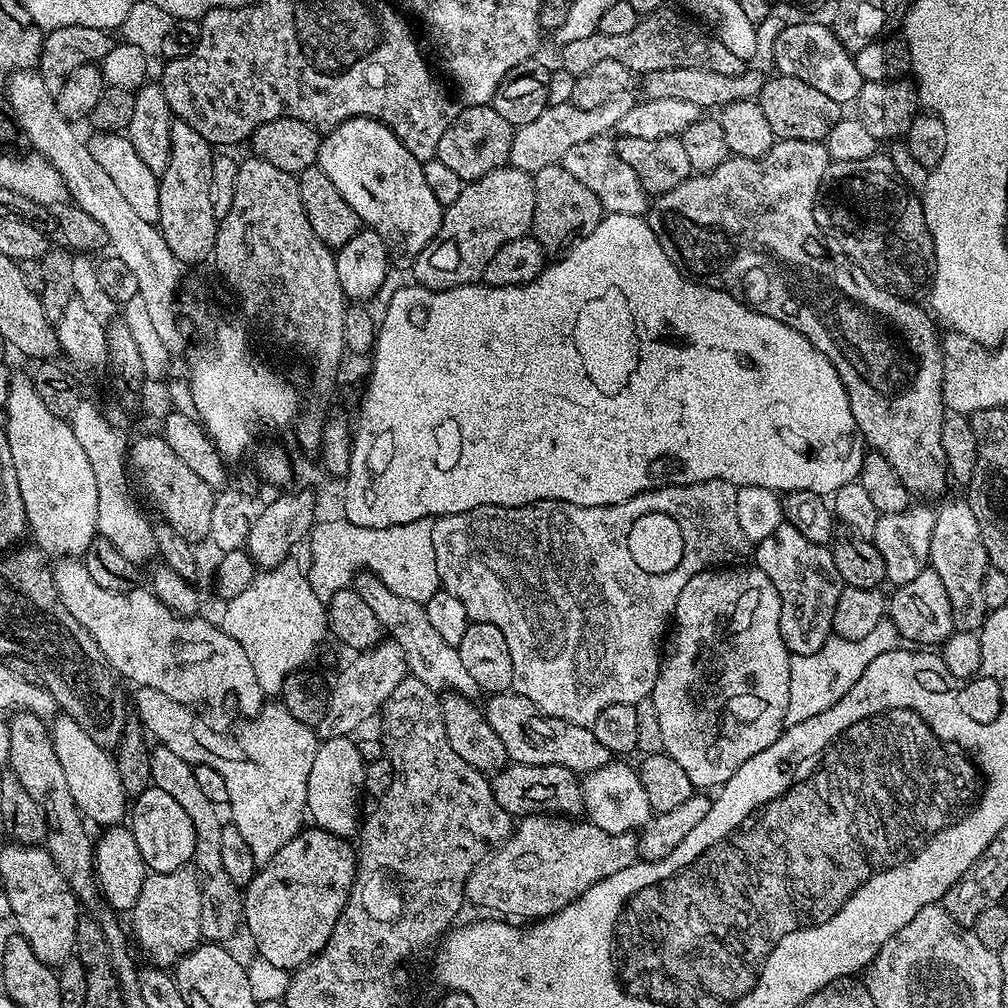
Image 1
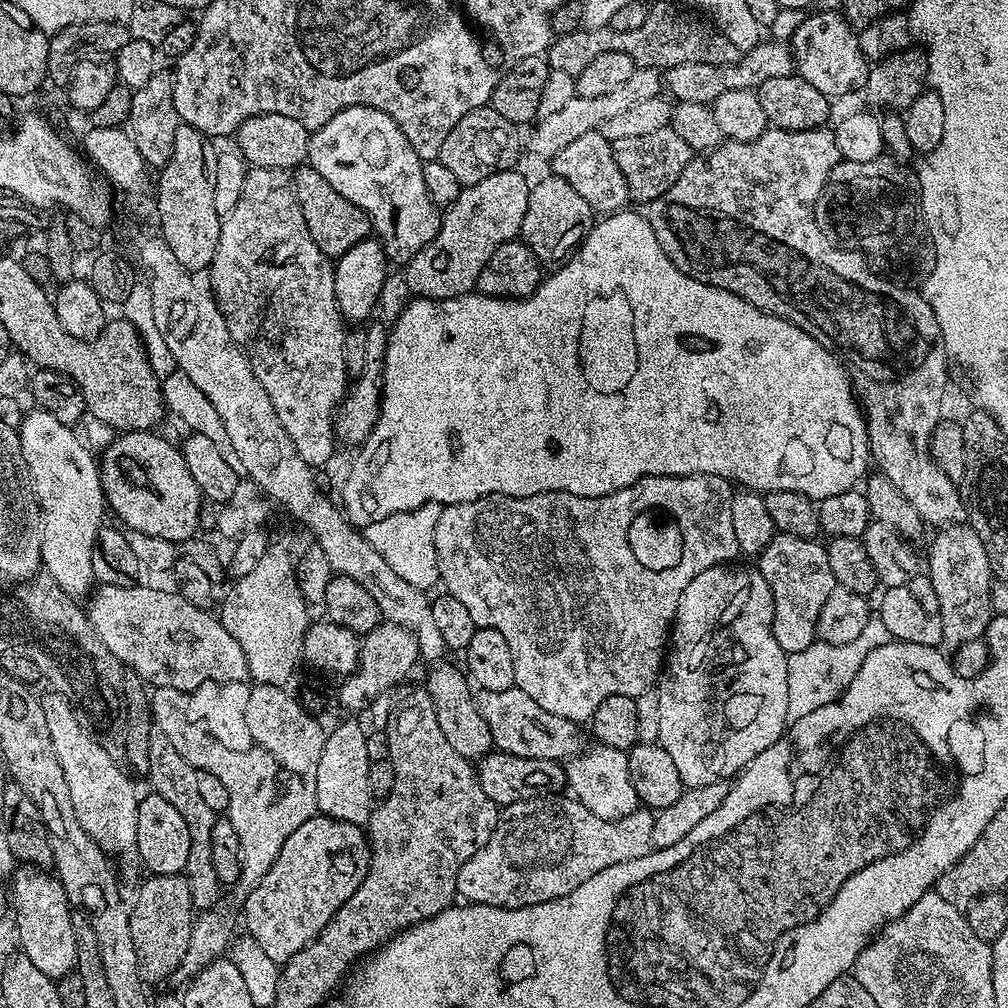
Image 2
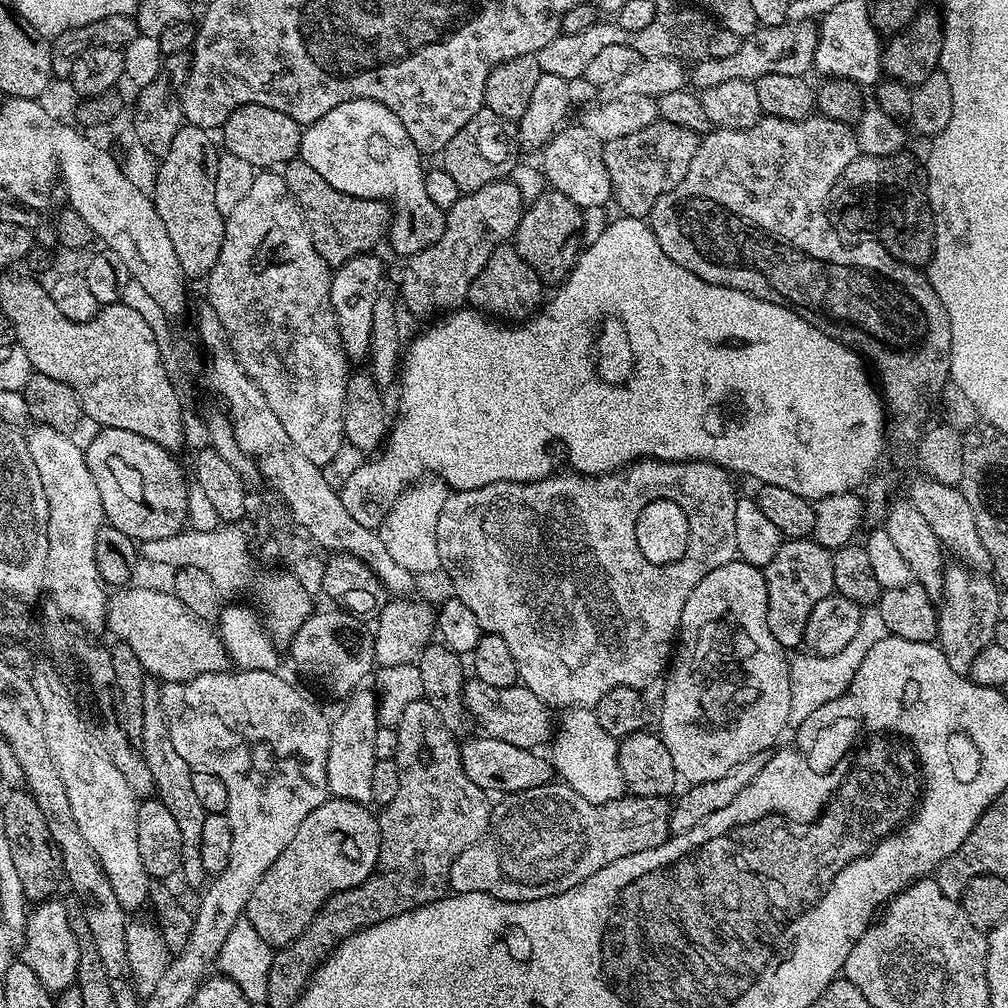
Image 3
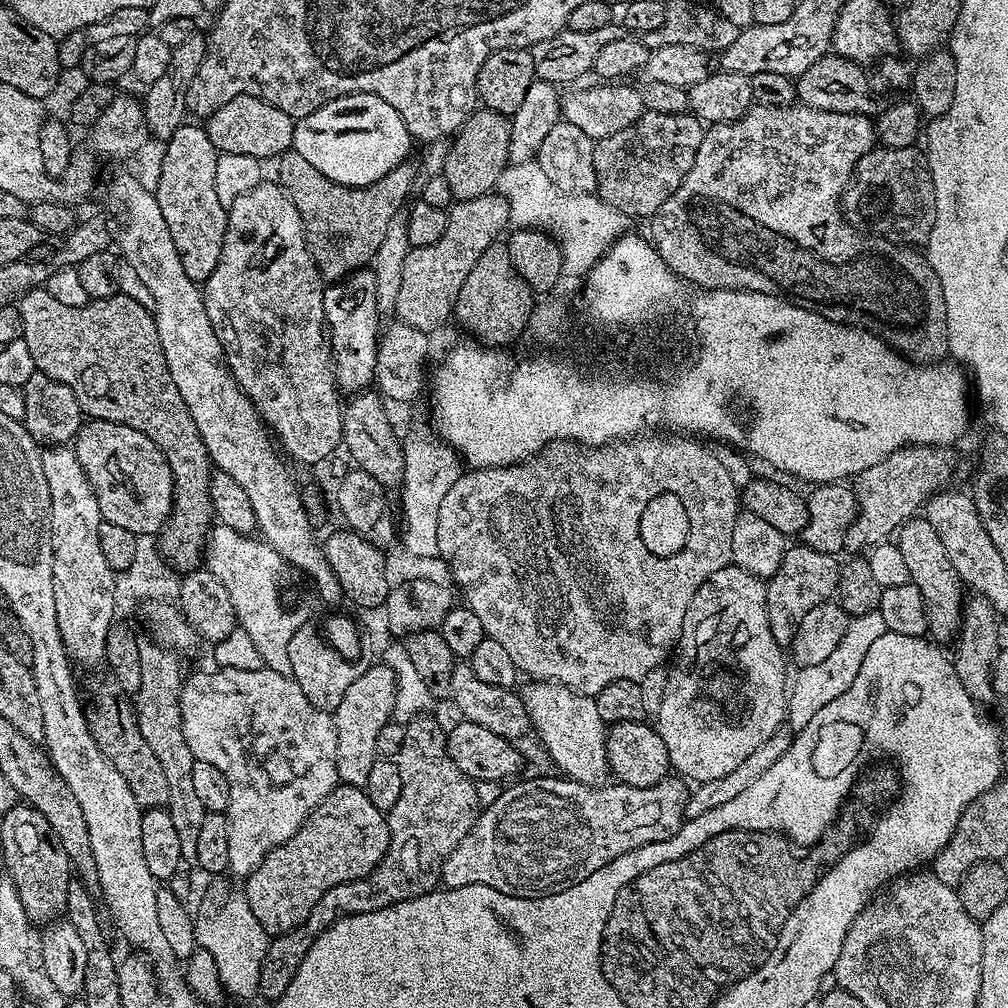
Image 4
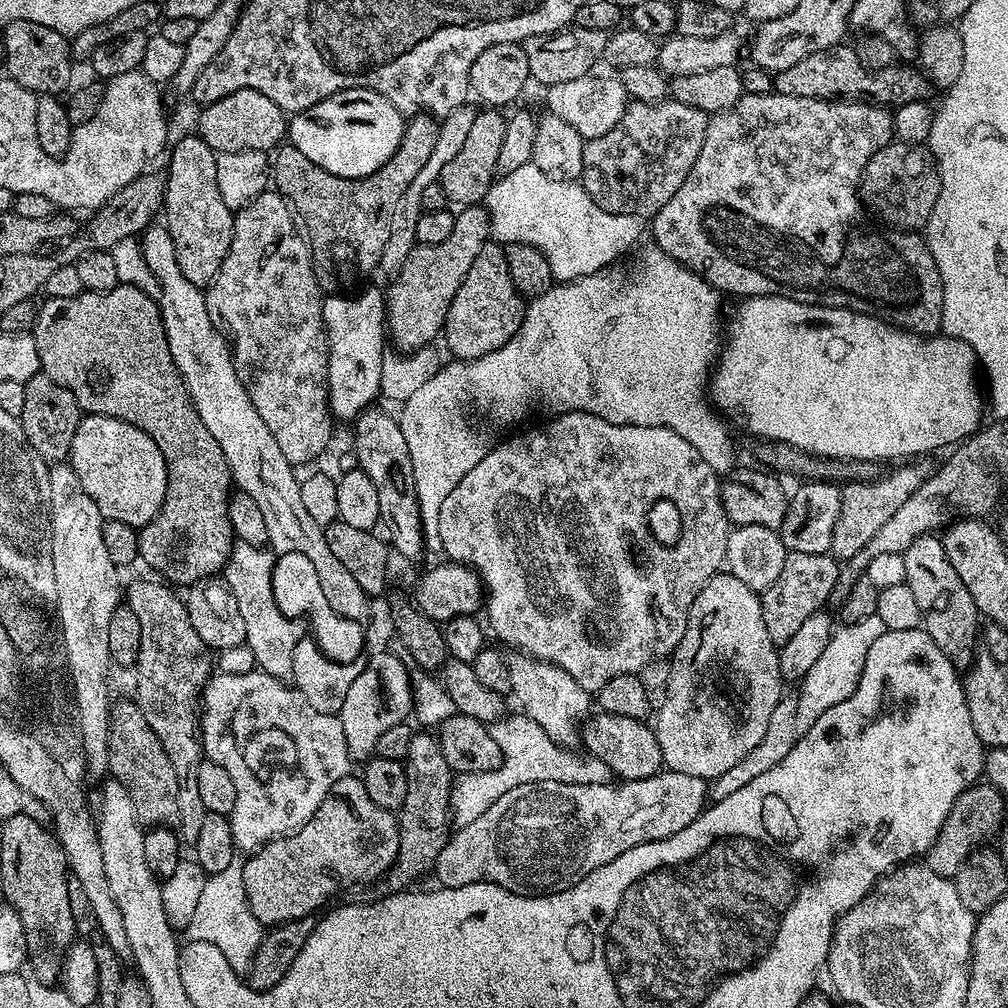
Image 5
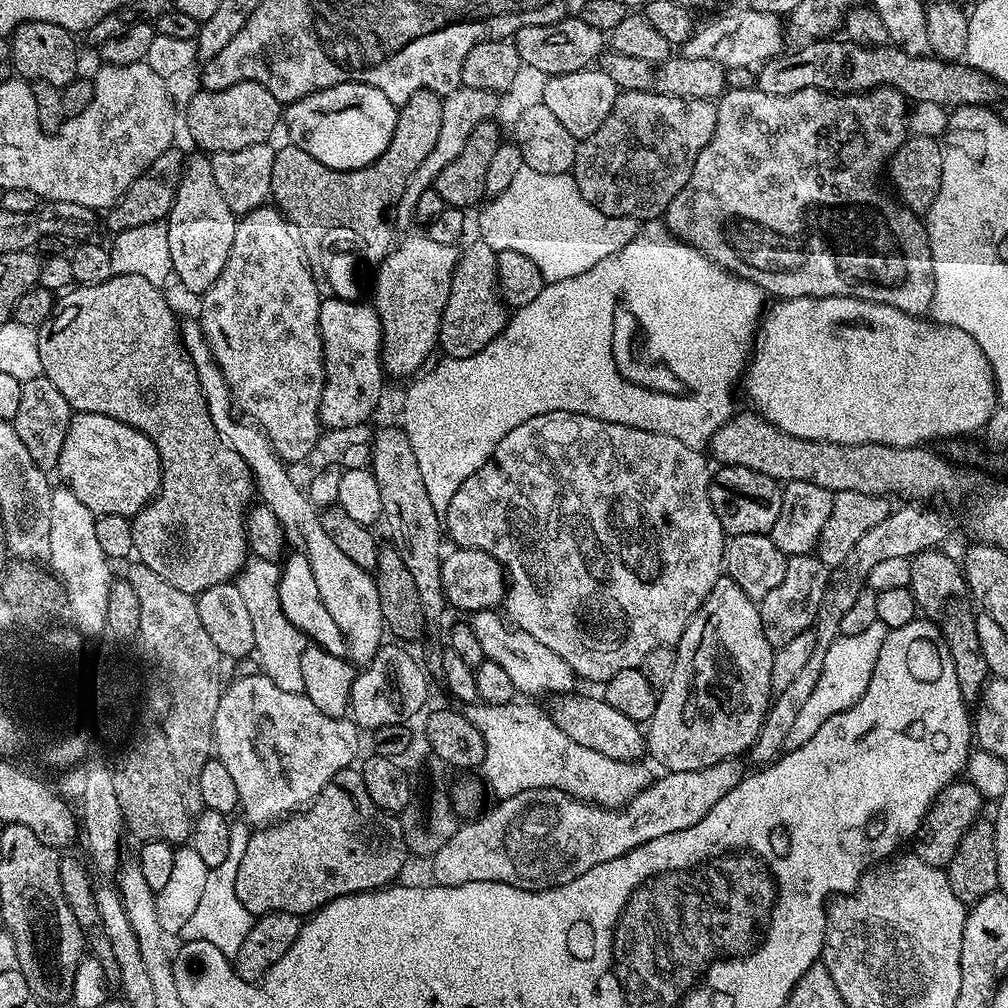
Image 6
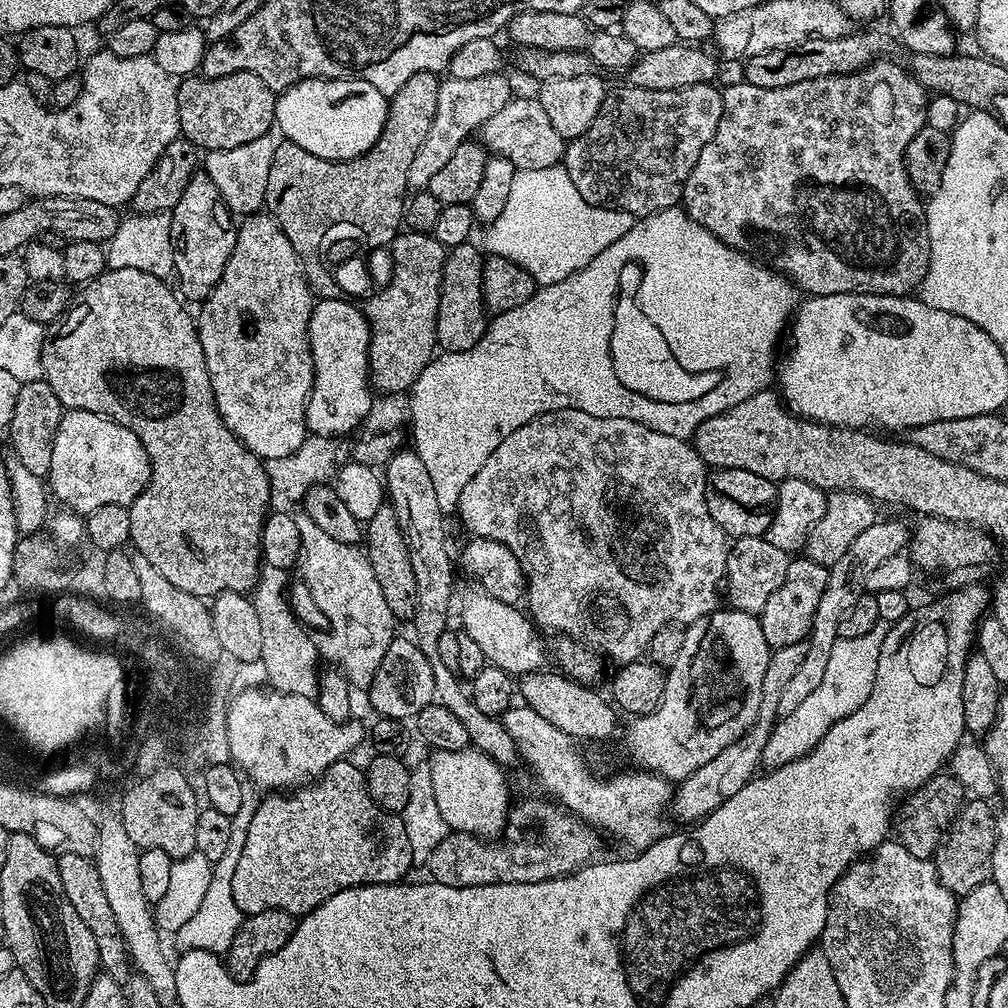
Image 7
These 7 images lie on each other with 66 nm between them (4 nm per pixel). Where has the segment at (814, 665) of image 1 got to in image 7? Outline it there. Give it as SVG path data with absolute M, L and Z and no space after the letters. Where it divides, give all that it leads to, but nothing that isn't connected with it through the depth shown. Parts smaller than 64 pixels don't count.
M881 622L874 626L874 630L862 634L862 638L838 639L834 642L822 682L802 702L798 702L792 712L783 713L773 726L770 738L766 738L766 750L762 750L765 769L786 766L786 762L794 762L814 750L834 722L854 714L854 710L858 710L858 706L870 698L878 670L878 654L888 630L889 625Z

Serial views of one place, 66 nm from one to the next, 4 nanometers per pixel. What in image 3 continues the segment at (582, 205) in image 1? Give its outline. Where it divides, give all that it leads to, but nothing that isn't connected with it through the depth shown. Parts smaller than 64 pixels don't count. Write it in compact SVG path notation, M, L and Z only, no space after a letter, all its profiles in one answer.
M545 190L525 207L516 227L514 246L546 286L559 286L578 259L585 213L566 194Z

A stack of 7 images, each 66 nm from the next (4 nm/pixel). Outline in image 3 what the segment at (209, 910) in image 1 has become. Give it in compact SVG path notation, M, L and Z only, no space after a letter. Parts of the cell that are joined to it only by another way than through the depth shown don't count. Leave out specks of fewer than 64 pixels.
M152 682L144 685L142 738L138 741L138 748L144 761L150 766L150 772L154 774L158 798L178 821L178 830L182 833L182 877L184 876L185 882L193 884L197 890L203 889L206 884L206 873L202 866L202 822L206 813L202 802L198 802L197 796L194 795L194 769L188 765L186 758L182 758L182 754L178 754L178 750L174 750L174 742L170 742L168 720L160 705L160 688Z

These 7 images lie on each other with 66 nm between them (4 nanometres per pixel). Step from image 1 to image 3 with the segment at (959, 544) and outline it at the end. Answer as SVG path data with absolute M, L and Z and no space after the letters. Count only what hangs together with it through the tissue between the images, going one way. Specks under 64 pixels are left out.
M952 562L944 570L944 594L938 604L938 646L946 654L946 662L961 674L972 671L974 658L995 638L995 627L1001 620L999 602L1002 595L991 575L973 570L959 562Z

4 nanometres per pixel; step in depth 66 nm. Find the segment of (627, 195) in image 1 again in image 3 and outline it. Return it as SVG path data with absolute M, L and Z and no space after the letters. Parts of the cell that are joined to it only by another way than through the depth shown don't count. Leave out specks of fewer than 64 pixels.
M582 126L568 127L561 127L551 142L544 145L542 175L555 191L566 194L570 202L574 202L581 210L603 209L604 203L612 200L612 183L604 157L605 141L594 138L594 134Z

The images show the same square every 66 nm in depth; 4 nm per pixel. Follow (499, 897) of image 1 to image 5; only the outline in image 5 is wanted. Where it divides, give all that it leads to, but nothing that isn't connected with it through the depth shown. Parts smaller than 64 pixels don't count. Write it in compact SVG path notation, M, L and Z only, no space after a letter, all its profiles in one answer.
M661 770L654 773L650 778L642 778L641 780L626 780L607 784L530 782L526 786L514 786L514 790L502 794L502 798L498 798L498 802L494 802L494 806L490 806L490 810L486 810L486 814L474 818L474 822L470 822L470 826L456 828L449 835L446 846L442 846L442 850L436 859L434 876L440 879L437 881L439 887L442 888L470 886L474 882L490 882L502 886L514 894L522 894L523 896L544 896L548 892L561 892L578 882L582 882L582 878L586 878L591 872L598 870L598 866L606 866L606 862L614 862L614 858L618 858L618 854L626 854L626 850L630 850L634 846L654 842L662 838L670 838L670 834L678 834L678 830L686 830L686 826L690 826L690 822L694 822L700 816L700 813L704 811L709 800L709 781L694 778L694 774L682 774L671 770Z

